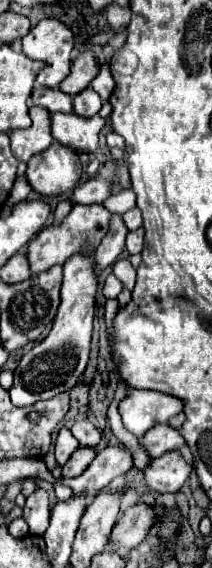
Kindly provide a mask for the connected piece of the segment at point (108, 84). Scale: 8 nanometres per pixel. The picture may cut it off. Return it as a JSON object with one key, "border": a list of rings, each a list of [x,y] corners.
{"border":[[[108,64],[100,66],[100,72],[98,72],[98,76],[90,82],[90,88],[100,94],[102,102],[108,102],[110,94],[114,92],[114,78],[112,78],[112,74],[110,74]]]}

